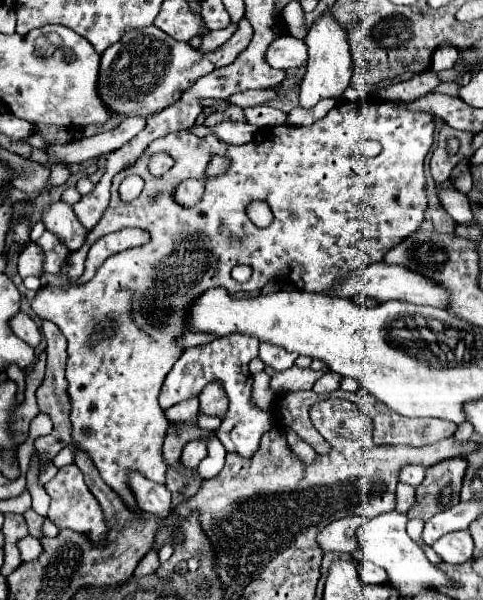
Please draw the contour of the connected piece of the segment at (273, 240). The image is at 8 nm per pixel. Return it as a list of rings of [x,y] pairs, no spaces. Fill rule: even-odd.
[[[380,99],[380,103],[374,103],[374,101],[370,101],[370,103],[362,103],[362,101],[354,101],[354,103],[352,103],[352,101],[342,101],[342,103],[338,103],[324,119],[320,119],[320,121],[316,121],[316,123],[312,123],[312,125],[306,125],[306,127],[292,127],[292,125],[262,127],[262,129],[256,131],[256,141],[250,141],[250,143],[246,143],[246,145],[228,145],[228,143],[224,143],[222,139],[218,139],[216,135],[206,135],[206,137],[200,139],[200,137],[196,137],[192,131],[176,131],[176,133],[170,133],[170,135],[166,135],[166,137],[162,137],[162,139],[152,141],[152,143],[146,147],[146,151],[142,153],[142,157],[136,161],[136,165],[132,165],[130,169],[124,169],[124,171],[120,171],[120,173],[114,175],[114,179],[112,179],[112,199],[110,199],[110,205],[106,207],[106,211],[102,213],[102,219],[100,219],[98,225],[88,233],[84,245],[82,245],[78,251],[74,251],[74,253],[70,253],[70,255],[66,257],[66,263],[64,263],[62,269],[60,269],[60,273],[62,273],[66,279],[70,279],[70,287],[42,287],[42,289],[36,293],[34,301],[32,301],[32,311],[34,311],[36,317],[48,319],[48,321],[52,321],[54,325],[58,325],[60,331],[64,333],[64,337],[68,339],[66,379],[68,379],[68,383],[70,383],[68,393],[70,393],[70,401],[72,401],[72,417],[70,417],[70,419],[72,419],[72,427],[74,427],[74,429],[72,429],[72,437],[74,437],[74,441],[92,457],[92,461],[94,461],[94,465],[98,467],[102,479],[104,479],[104,481],[122,497],[122,501],[124,501],[130,509],[138,511],[138,505],[134,503],[134,495],[130,495],[130,483],[126,483],[126,471],[138,471],[138,473],[146,475],[146,479],[150,479],[150,481],[154,481],[154,483],[162,483],[162,485],[164,485],[164,481],[166,481],[168,465],[166,465],[166,461],[164,461],[164,457],[162,457],[162,445],[164,445],[166,429],[168,429],[170,423],[168,423],[164,411],[162,411],[160,405],[158,405],[158,391],[160,391],[160,387],[162,387],[162,383],[164,383],[164,377],[168,375],[168,371],[172,369],[172,365],[178,361],[178,355],[182,355],[182,351],[184,351],[182,347],[178,347],[178,339],[180,339],[184,333],[188,333],[188,331],[186,331],[186,311],[190,309],[190,303],[194,303],[194,299],[198,299],[198,295],[202,295],[202,291],[208,291],[210,287],[224,287],[226,291],[230,291],[230,295],[234,295],[234,293],[238,293],[238,291],[256,291],[256,289],[262,289],[262,287],[264,287],[268,281],[272,281],[272,279],[278,279],[278,283],[290,283],[290,285],[294,285],[294,287],[298,287],[298,289],[302,289],[302,291],[314,291],[314,293],[330,291],[336,283],[348,279],[348,277],[350,277],[352,273],[356,273],[358,269],[362,269],[362,267],[366,267],[366,265],[370,265],[370,263],[382,261],[384,255],[386,255],[386,251],[390,251],[392,247],[396,247],[398,243],[402,243],[402,239],[406,239],[406,237],[410,237],[414,231],[418,231],[420,225],[422,225],[422,221],[424,221],[426,191],[424,191],[424,171],[422,171],[422,165],[424,165],[426,153],[428,153],[430,147],[432,147],[432,139],[434,139],[434,117],[432,117],[430,113],[410,111],[410,109],[406,109],[404,105],[394,105],[392,101],[382,101],[382,99]],[[362,139],[374,139],[374,141],[378,141],[378,143],[382,145],[382,153],[380,153],[378,157],[374,157],[374,159],[362,157],[362,155],[356,151],[356,145],[358,145]],[[156,151],[164,151],[164,153],[176,157],[176,159],[174,159],[174,161],[176,161],[174,167],[172,167],[168,173],[164,173],[162,177],[152,177],[152,175],[148,173],[148,157],[150,157],[152,153],[156,153]],[[214,155],[226,157],[226,159],[230,161],[230,165],[228,165],[228,169],[226,169],[222,175],[218,175],[216,179],[206,179],[206,167],[208,167],[208,161],[210,161]],[[128,175],[140,175],[140,177],[146,181],[146,185],[144,185],[144,191],[140,193],[138,199],[134,199],[134,201],[130,201],[130,203],[122,203],[120,197],[118,197],[118,185],[120,185],[120,181],[122,181],[124,177],[128,177]],[[186,179],[204,179],[204,197],[202,197],[202,201],[200,201],[198,205],[194,205],[194,207],[182,207],[182,205],[178,205],[176,199],[174,199],[176,187],[178,187],[182,181],[186,181]],[[252,201],[266,201],[266,203],[270,205],[272,215],[274,215],[274,221],[272,221],[268,227],[260,229],[260,227],[256,227],[256,225],[248,219],[246,207],[248,207]],[[126,227],[140,227],[140,229],[148,231],[148,233],[150,233],[150,241],[148,241],[146,245],[142,245],[142,247],[134,247],[134,249],[128,249],[128,251],[122,251],[122,253],[116,253],[116,255],[108,257],[108,259],[96,269],[96,277],[94,277],[92,281],[80,285],[80,283],[78,283],[78,277],[84,273],[84,261],[86,261],[88,249],[90,249],[102,235],[108,235],[108,233],[114,233],[114,231],[120,231],[120,229],[126,229]],[[236,265],[250,265],[250,267],[252,267],[252,277],[248,279],[248,283],[238,283],[238,281],[234,281],[234,279],[230,277],[230,271],[232,271],[232,267],[236,267]],[[96,333],[100,333],[102,339],[100,339],[96,345],[92,345],[92,337],[94,337]]]

